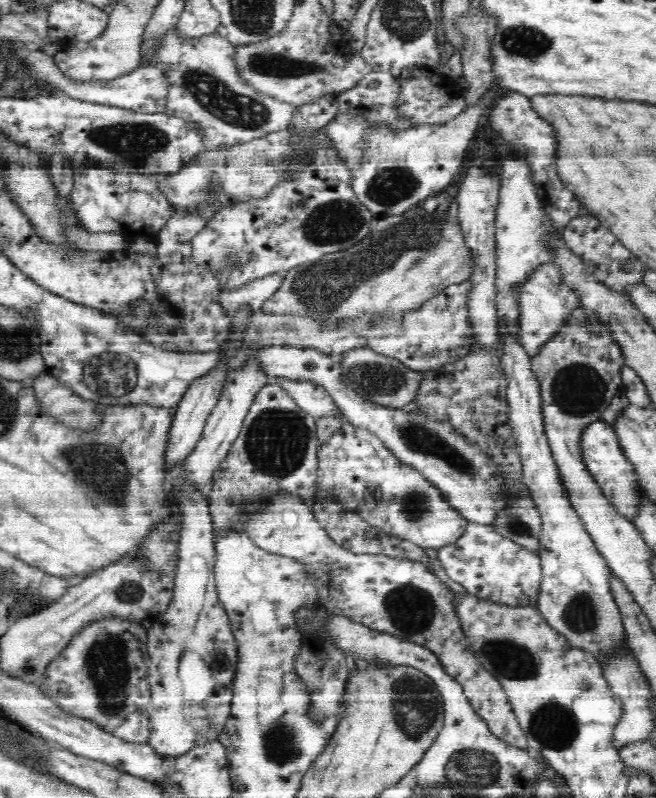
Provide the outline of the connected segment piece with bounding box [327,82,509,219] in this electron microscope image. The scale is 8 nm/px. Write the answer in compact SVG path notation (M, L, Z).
M494 82L490 88L486 88L480 98L476 98L474 104L467 104L462 112L454 115L454 118L446 120L446 122L432 122L432 124L416 124L407 131L401 133L392 133L384 131L384 129L376 129L369 136L369 147L362 151L358 144L360 138L366 130L366 121L362 119L362 115L342 115L337 119L329 122L327 133L337 143L337 153L347 163L353 171L353 187L364 206L372 210L377 218L384 218L394 214L406 212L408 208L423 202L428 196L434 195L439 190L444 190L454 174L461 169L462 161L464 160L464 152L468 148L468 142L472 140L476 128L478 128L478 120L493 109L496 101L500 100L502 95L509 92L508 88L501 86L499 82Z

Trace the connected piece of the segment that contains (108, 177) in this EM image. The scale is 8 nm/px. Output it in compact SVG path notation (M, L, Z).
M89 168L73 173L74 188L70 203L76 222L87 233L116 233L131 244L138 238L156 244L160 231L175 210L156 189L152 175L126 174L106 168Z

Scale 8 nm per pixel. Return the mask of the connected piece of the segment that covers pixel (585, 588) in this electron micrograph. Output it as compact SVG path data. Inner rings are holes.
M506 342L504 346L500 345L500 349L509 378L509 421L522 463L520 482L540 513L542 527L537 552L541 558L543 577L536 608L545 621L563 634L573 647L604 659L629 657L632 652L627 643L628 634L611 582L614 574L570 502L545 431L542 391L532 361L523 347L515 342Z

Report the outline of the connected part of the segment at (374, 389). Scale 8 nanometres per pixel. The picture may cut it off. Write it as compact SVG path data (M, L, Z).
M372 350L350 351L338 358L346 386L353 388L364 400L390 409L407 409L418 402L421 382L425 381L425 371L414 370L396 358L380 355Z

